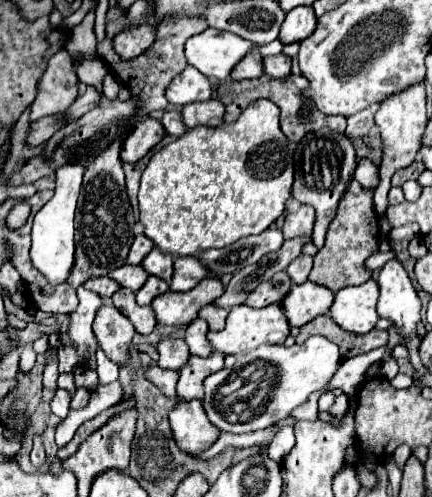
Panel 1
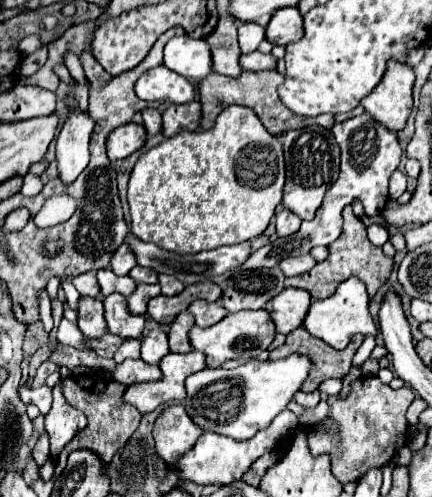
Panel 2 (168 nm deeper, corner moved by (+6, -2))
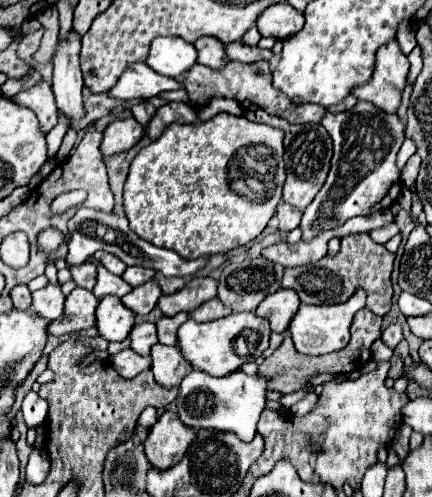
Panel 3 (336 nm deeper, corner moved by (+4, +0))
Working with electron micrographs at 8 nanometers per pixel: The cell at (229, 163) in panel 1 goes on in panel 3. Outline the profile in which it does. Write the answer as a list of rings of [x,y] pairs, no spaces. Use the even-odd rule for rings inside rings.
[[[226,112],[198,124],[170,124],[162,138],[142,148],[130,164],[124,184],[124,212],[130,228],[144,240],[176,250],[184,258],[212,256],[246,246],[262,234],[282,200],[284,184],[284,132],[244,116]]]

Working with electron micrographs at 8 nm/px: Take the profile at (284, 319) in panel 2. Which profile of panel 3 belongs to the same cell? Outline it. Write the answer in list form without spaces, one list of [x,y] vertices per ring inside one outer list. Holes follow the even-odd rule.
[[[280,288],[260,302],[256,314],[270,320],[272,332],[286,332],[290,320],[294,318],[294,312],[298,312],[298,306],[298,294],[290,288]]]

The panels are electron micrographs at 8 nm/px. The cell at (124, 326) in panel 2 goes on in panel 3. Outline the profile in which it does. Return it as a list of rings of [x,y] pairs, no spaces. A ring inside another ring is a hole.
[[[104,296],[96,308],[96,328],[106,340],[126,340],[136,324],[136,314],[130,312],[118,296]]]

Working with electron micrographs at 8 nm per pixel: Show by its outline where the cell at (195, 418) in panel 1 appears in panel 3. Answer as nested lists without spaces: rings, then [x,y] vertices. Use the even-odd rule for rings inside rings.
[[[166,410],[150,428],[150,434],[144,442],[146,456],[154,468],[166,470],[186,454],[194,438],[196,430],[182,424],[176,412]]]

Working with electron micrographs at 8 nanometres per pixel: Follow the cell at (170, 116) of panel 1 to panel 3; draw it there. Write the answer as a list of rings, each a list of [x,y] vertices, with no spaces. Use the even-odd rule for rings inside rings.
[[[138,102],[138,104],[134,104],[132,106],[132,114],[134,114],[134,118],[142,124],[142,126],[146,126],[148,122],[150,122],[150,118],[154,116],[154,112],[156,112],[156,108],[154,108],[154,104],[152,102]]]

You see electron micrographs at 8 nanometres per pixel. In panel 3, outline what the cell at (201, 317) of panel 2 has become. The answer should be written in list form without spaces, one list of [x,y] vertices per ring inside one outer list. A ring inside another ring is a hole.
[[[218,298],[214,300],[208,300],[204,302],[202,306],[198,306],[196,310],[190,312],[190,316],[196,320],[196,322],[212,322],[212,320],[218,320],[218,318],[224,318],[224,316],[230,316],[230,308],[226,308]]]

